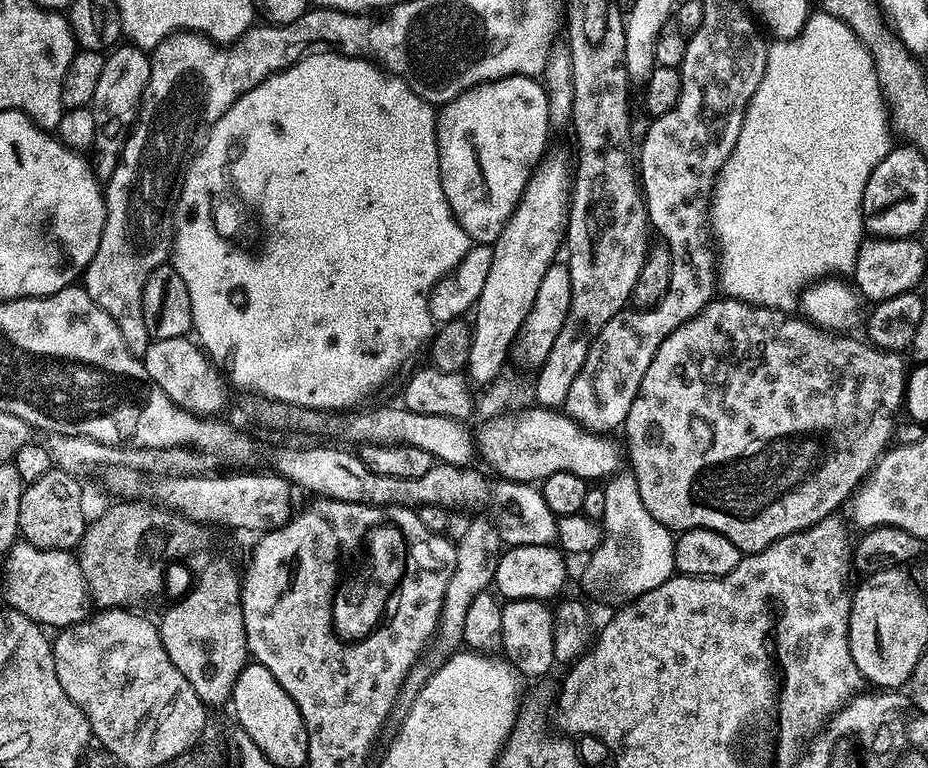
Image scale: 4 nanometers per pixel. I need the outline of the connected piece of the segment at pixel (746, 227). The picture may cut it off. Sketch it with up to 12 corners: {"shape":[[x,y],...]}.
{"shape":[[816,10],[769,43],[720,171],[723,295],[851,273],[894,128]]}

